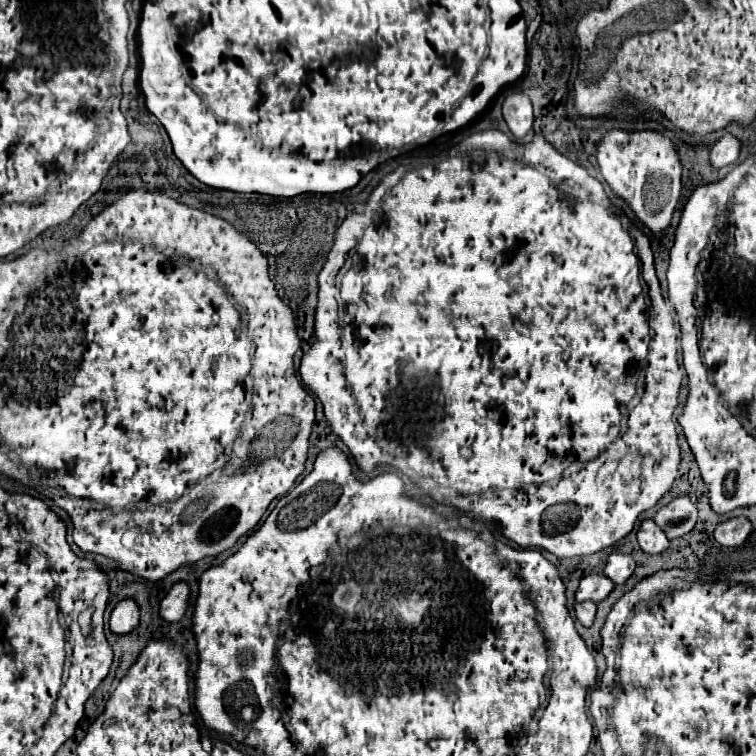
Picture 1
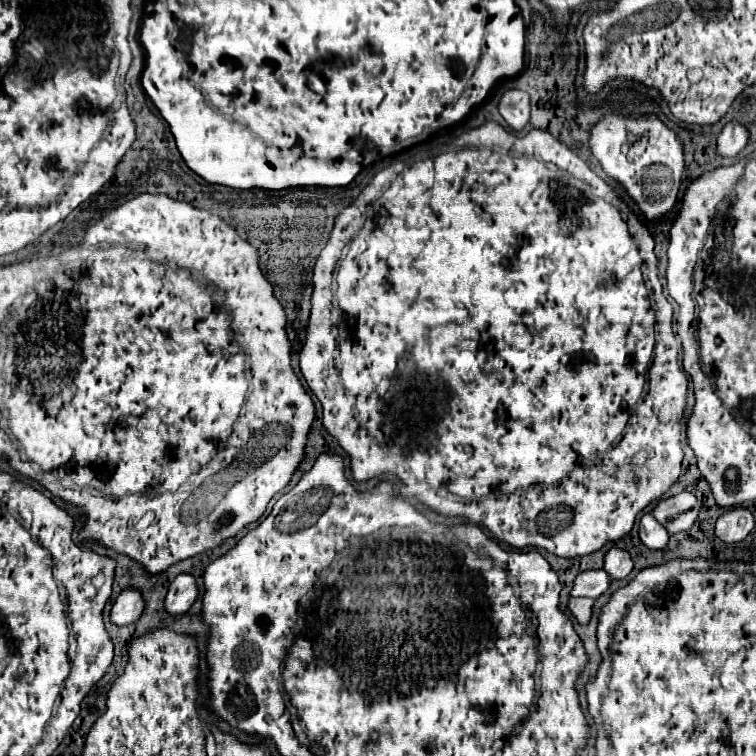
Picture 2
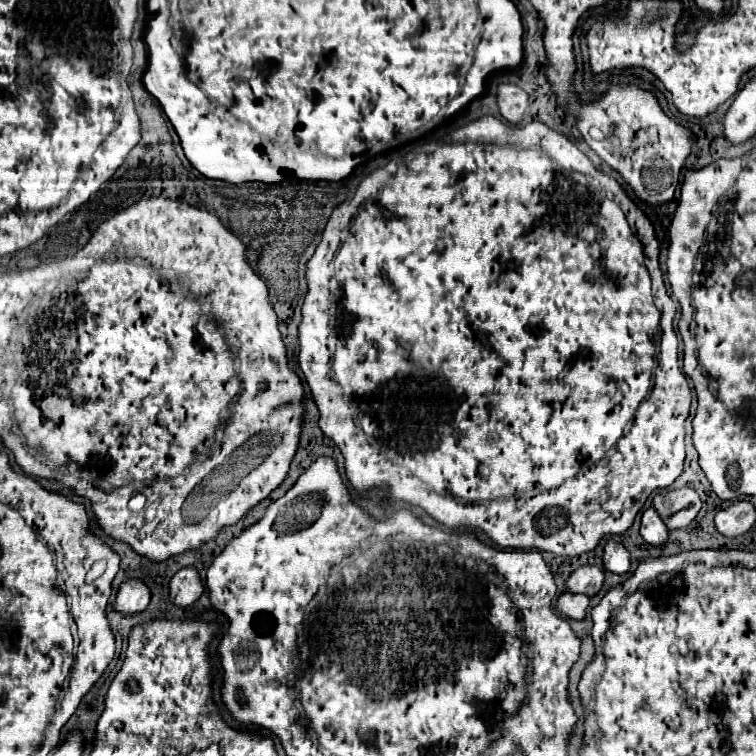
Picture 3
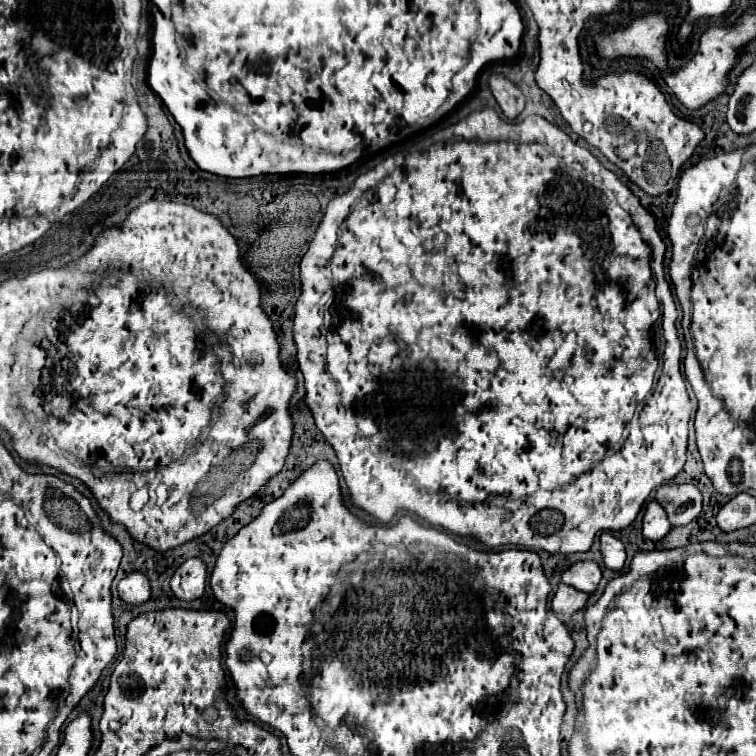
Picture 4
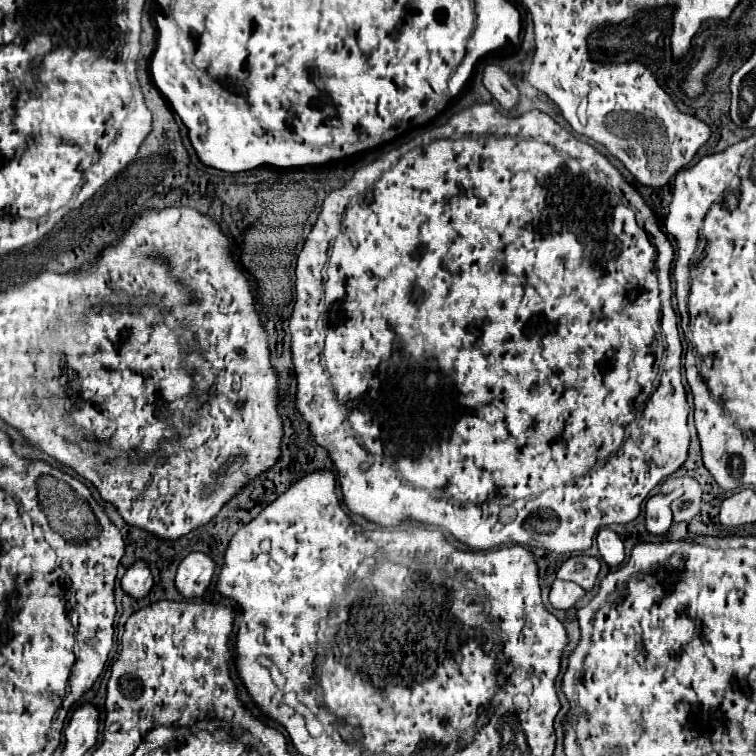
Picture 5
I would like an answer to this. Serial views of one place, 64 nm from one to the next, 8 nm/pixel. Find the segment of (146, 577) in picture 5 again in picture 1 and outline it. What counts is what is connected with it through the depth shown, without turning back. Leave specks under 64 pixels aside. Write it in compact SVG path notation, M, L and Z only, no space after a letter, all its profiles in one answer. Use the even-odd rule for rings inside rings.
M132 598L120 600L110 616L110 630L112 634L130 634L140 624L140 612Z

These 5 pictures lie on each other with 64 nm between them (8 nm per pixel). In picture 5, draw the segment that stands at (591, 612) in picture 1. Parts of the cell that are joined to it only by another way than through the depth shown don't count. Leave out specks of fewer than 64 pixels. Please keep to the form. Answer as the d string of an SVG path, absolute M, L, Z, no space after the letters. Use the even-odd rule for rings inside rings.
M556 580L550 590L550 604L556 610L570 610L572 606L576 606L584 598L584 594L586 592L578 584Z

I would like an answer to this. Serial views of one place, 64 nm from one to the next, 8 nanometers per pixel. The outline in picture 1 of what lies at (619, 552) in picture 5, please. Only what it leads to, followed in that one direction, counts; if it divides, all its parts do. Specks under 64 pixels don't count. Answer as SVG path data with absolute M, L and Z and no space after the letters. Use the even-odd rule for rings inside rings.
M610 554L608 564L604 568L604 576L610 578L616 586L622 586L634 572L636 562L628 554Z

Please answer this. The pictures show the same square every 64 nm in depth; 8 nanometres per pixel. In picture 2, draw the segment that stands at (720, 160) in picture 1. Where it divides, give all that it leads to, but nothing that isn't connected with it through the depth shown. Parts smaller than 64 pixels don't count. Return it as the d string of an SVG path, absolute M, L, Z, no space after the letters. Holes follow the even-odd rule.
M730 122L718 136L716 154L722 158L734 158L746 146L746 142L748 142L748 130L738 122Z

